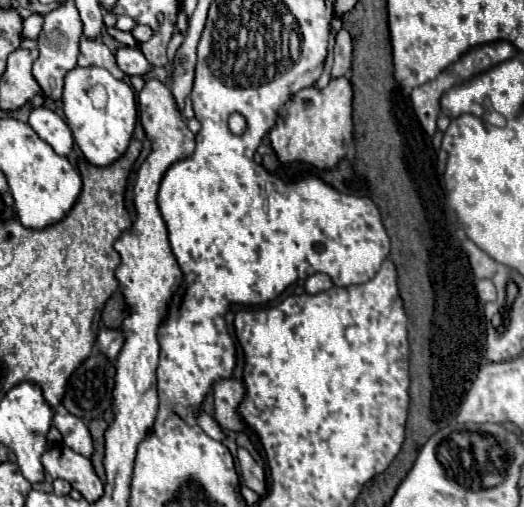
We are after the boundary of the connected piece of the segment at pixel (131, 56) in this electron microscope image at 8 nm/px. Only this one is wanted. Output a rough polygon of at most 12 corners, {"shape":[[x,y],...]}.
{"shape":[[138,48],[116,50],[116,64],[126,76],[144,76],[150,62]]}

